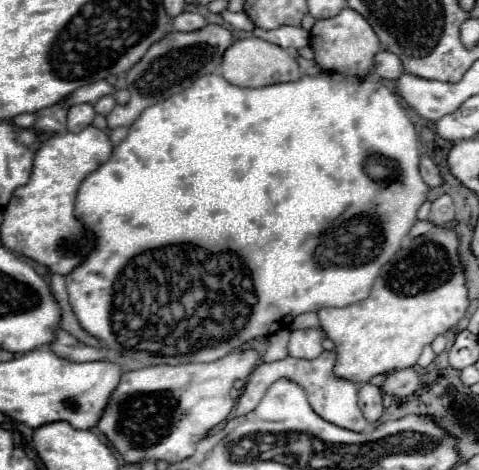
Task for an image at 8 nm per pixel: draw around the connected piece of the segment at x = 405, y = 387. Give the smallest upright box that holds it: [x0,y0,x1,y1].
[381,368,419,396]

